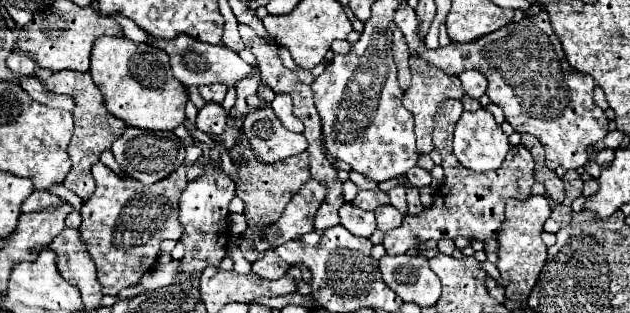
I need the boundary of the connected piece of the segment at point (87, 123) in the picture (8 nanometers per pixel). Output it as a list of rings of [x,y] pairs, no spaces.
[[[65,69],[65,71],[59,71],[55,73],[51,79],[47,79],[43,83],[49,91],[53,93],[67,93],[71,95],[75,101],[77,101],[77,109],[73,111],[73,119],[75,119],[75,129],[73,129],[73,137],[71,137],[71,143],[69,143],[69,159],[71,159],[71,169],[63,181],[63,185],[71,191],[75,191],[83,201],[91,197],[93,189],[87,189],[87,187],[93,187],[93,179],[89,179],[89,169],[93,163],[99,161],[99,155],[107,149],[111,149],[115,137],[119,137],[125,129],[125,123],[117,117],[113,117],[105,103],[103,103],[103,95],[101,91],[97,89],[97,85],[93,85],[93,79],[91,75],[85,71],[85,73],[75,73],[71,69]]]

